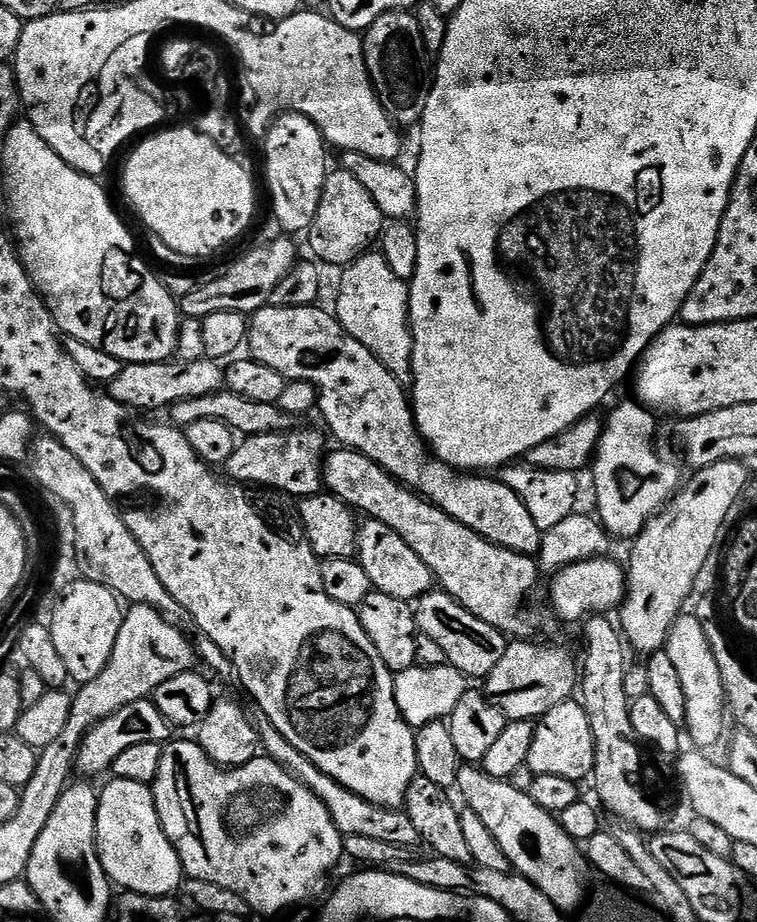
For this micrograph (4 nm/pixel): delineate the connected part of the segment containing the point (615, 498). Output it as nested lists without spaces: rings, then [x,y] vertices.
[[[640,402],[633,403],[620,404],[609,414],[608,420],[606,416],[606,423],[600,433],[600,445],[596,448],[595,457],[590,465],[594,486],[597,487],[598,519],[604,525],[605,531],[616,538],[639,536],[654,517],[669,507],[670,501],[682,484],[679,470],[656,453],[656,444],[652,441],[656,436],[656,420],[651,416],[652,412]]]

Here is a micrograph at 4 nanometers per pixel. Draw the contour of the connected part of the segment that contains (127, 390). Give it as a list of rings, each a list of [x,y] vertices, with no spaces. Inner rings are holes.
[[[205,358],[189,364],[183,362],[125,364],[122,374],[107,385],[106,391],[126,407],[144,414],[152,414],[148,412],[156,412],[159,408],[168,410],[173,404],[182,402],[186,398],[202,398],[211,392],[221,391],[225,384],[225,369],[217,361]]]

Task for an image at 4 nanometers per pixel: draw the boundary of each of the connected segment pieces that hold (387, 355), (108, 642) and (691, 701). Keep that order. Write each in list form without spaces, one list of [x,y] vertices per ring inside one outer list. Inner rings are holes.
[[[368,252],[347,265],[339,279],[339,298],[335,316],[345,330],[364,346],[396,378],[400,384],[412,383],[413,338],[409,314],[409,283],[390,269],[383,253]]]
[[[83,578],[59,597],[50,627],[54,646],[62,662],[66,662],[69,681],[76,683],[77,680],[77,685],[83,686],[94,682],[94,678],[106,670],[110,656],[114,654],[114,644],[118,642],[118,632],[122,630],[124,613],[122,601],[116,593]]]
[[[682,614],[674,622],[674,626],[668,632],[666,650],[670,654],[670,662],[674,662],[674,670],[678,670],[678,679],[682,682],[682,690],[686,693],[687,739],[689,736],[697,749],[711,750],[710,748],[724,736],[726,697],[722,670],[718,666],[718,658],[714,658],[714,650],[710,650],[704,623],[699,616]]]

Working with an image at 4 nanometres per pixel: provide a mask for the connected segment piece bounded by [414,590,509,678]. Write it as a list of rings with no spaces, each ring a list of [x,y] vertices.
[[[443,590],[427,592],[426,595],[420,597],[414,611],[417,629],[423,635],[434,638],[434,642],[438,642],[438,646],[442,646],[442,654],[446,654],[448,664],[453,668],[457,668],[464,677],[472,678],[472,676],[480,676],[480,678],[487,678],[494,670],[494,666],[498,666],[498,662],[502,662],[502,654],[506,654],[509,645],[509,641],[506,639],[504,633],[499,632],[494,626],[490,626],[490,622],[482,622],[482,618],[470,614],[470,610],[462,607],[447,592]]]

